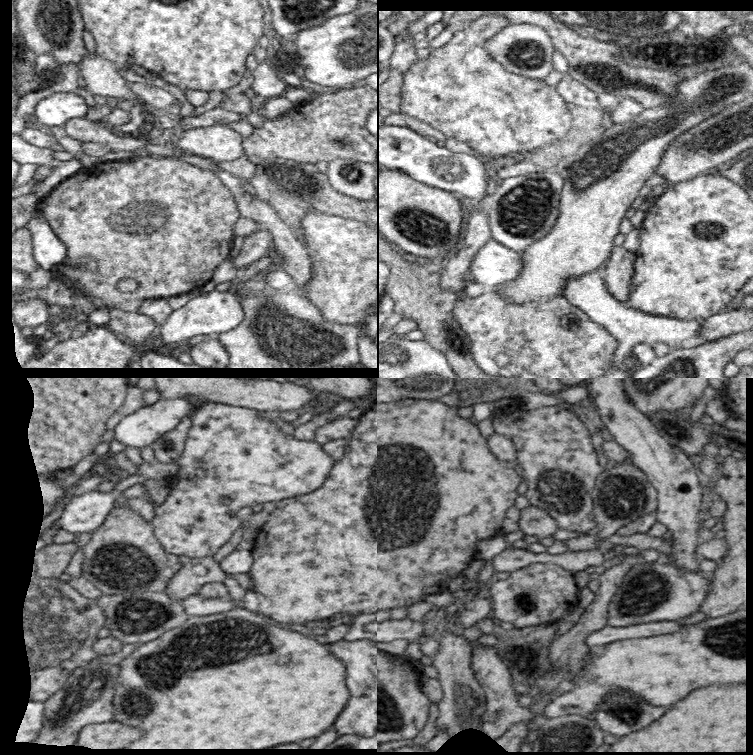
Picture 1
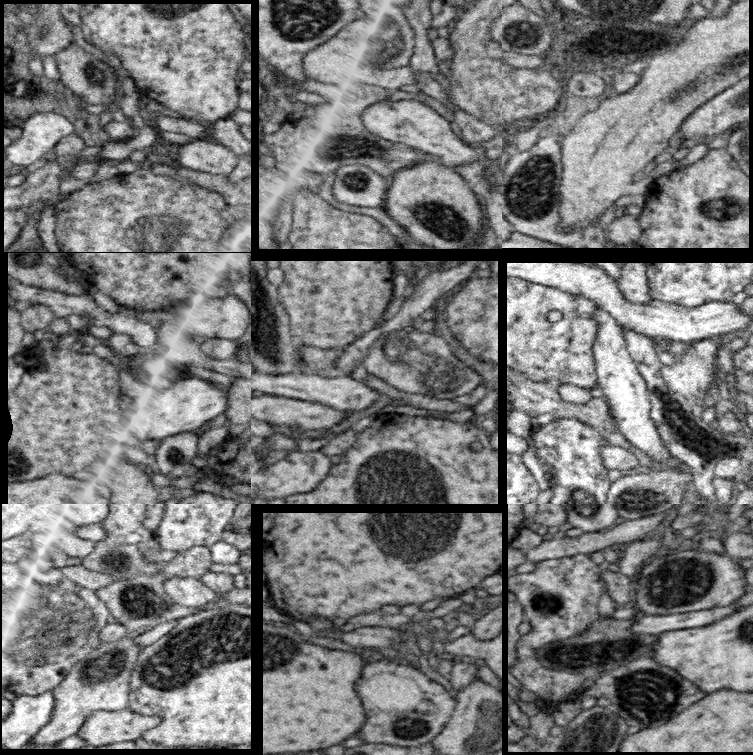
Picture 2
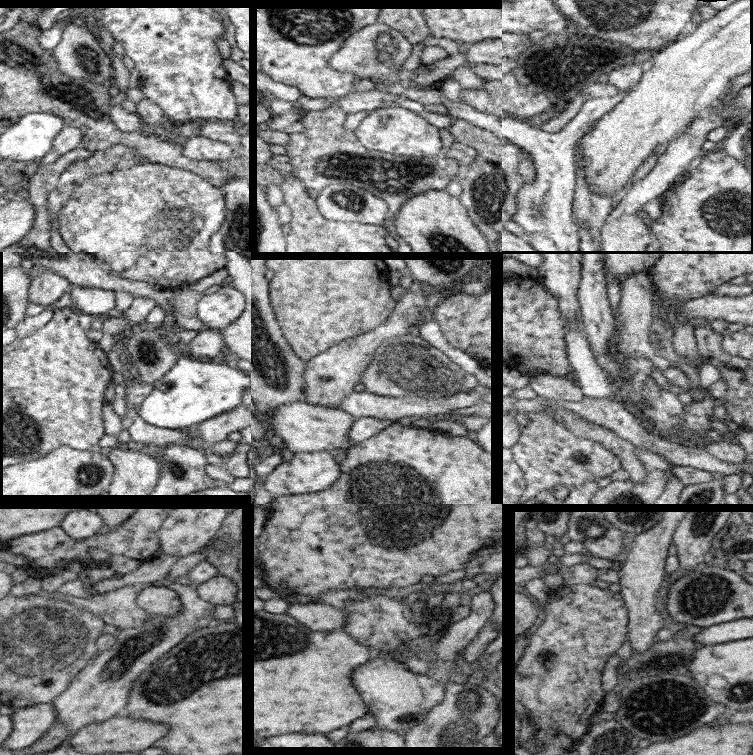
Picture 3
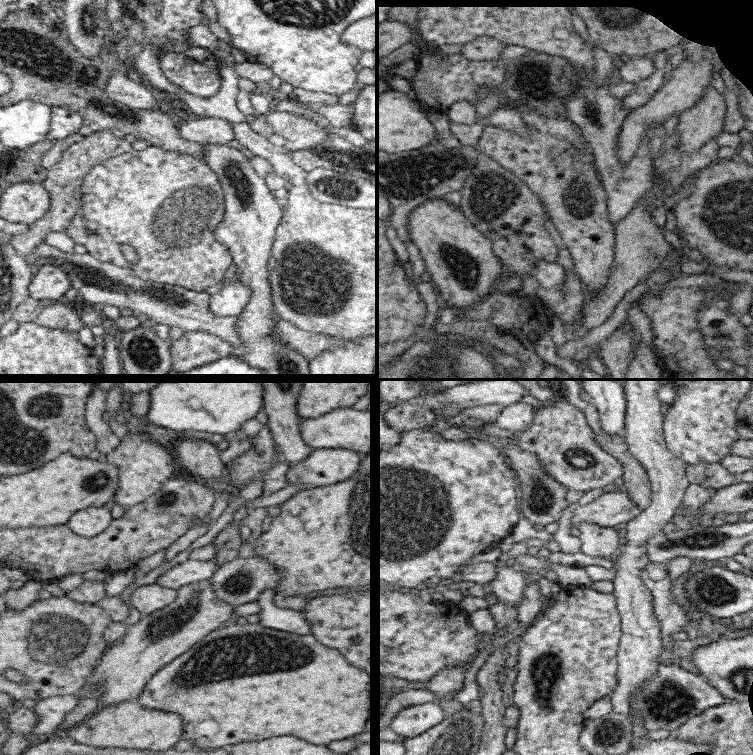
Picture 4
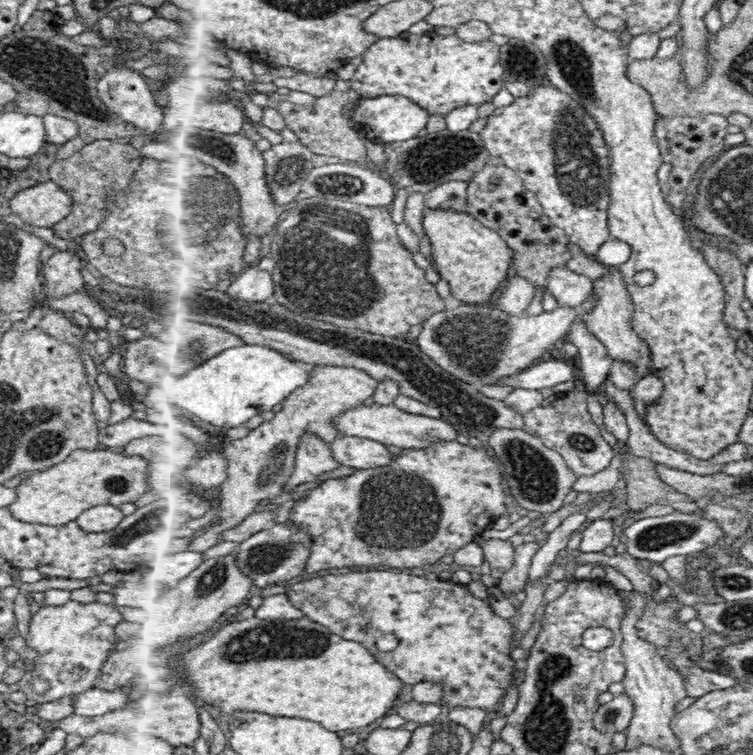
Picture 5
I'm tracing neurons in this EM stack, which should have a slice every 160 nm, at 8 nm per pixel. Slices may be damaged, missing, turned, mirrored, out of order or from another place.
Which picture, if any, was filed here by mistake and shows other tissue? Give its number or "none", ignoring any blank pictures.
none

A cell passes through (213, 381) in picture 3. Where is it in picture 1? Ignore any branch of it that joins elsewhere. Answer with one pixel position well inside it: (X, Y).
(140, 429)

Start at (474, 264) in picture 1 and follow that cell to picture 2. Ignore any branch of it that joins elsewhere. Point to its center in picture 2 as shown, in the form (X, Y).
(657, 318)

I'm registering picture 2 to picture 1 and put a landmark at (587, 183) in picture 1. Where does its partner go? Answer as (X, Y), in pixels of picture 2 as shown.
(583, 163)

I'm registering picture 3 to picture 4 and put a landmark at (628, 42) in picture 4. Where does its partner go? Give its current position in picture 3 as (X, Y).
(623, 34)

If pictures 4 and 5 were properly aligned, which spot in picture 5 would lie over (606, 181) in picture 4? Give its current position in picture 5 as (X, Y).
(605, 167)

